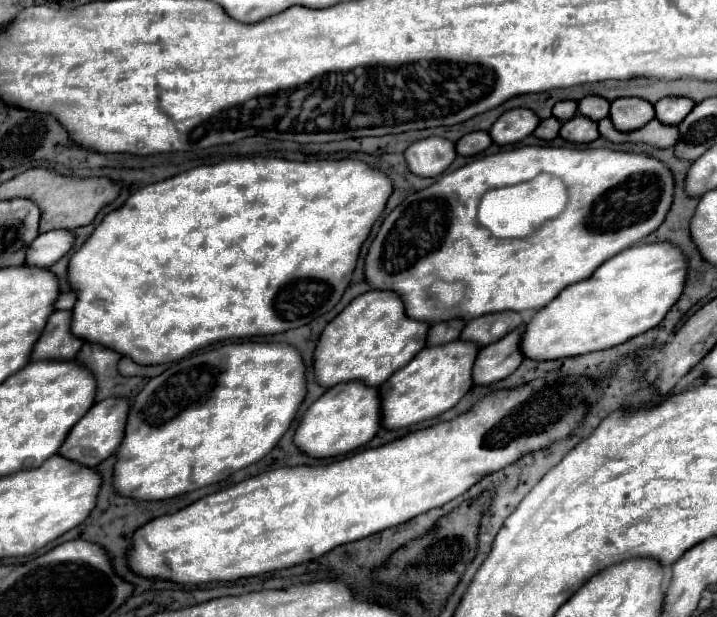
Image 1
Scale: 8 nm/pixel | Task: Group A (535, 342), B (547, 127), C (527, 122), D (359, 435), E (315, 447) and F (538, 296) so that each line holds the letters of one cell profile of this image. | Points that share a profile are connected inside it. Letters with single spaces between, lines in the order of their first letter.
A
B
C
D E
F

